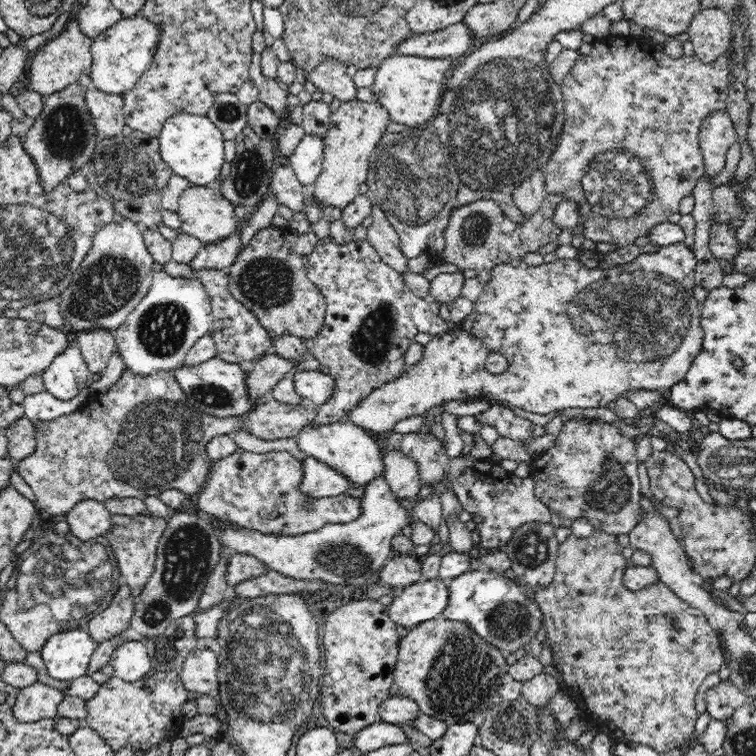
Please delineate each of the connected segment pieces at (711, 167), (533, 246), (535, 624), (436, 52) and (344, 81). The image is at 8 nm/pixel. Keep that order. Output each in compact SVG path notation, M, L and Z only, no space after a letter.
M728 112L715 113L700 126L699 145L708 183L722 174L728 160L726 154L736 140L735 124Z
M547 194L540 210L532 216L526 216L525 223L518 226L502 213L500 206L492 199L475 201L456 206L447 218L443 229L445 240L441 260L444 264L454 264L459 271L476 270L477 278L484 287L490 284L492 270L504 262L524 261L526 254L537 252L548 242L556 241L561 230L551 221L555 208L564 200L559 194Z
M483 567L462 574L448 581L448 584L451 596L441 618L466 623L506 657L511 654L519 657L530 651L531 644L544 625L544 611L540 609L540 603L527 594L527 587L502 573Z
M460 21L430 34L414 34L399 47L399 55L454 60L475 47L475 36L466 22Z
M327 59L308 73L307 79L322 93L330 93L343 102L352 101L357 98L357 88L353 78L346 75L346 69L340 61Z

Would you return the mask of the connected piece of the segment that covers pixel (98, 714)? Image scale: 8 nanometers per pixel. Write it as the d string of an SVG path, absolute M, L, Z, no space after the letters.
M151 669L146 676L142 676L136 682L126 682L114 676L99 686L96 696L86 701L87 716L84 723L90 725L115 752L122 750L122 748L129 748L134 753L140 752L140 750L147 751L149 748L162 744L168 738L173 741L181 737L180 730L182 730L182 724L186 719L182 708L186 702L192 702L195 699L195 694L184 687L184 683L180 680L179 671Z

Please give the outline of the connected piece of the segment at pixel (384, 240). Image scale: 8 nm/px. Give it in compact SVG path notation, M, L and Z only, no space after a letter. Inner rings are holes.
M377 205L372 206L372 214L367 222L367 239L370 245L378 249L380 257L396 272L408 274L408 256L400 249L399 235L391 225L383 210Z

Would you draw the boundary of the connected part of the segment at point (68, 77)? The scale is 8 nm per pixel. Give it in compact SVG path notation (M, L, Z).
M76 19L66 24L66 30L51 38L40 51L33 52L29 63L27 86L31 91L48 96L61 92L68 85L78 81L78 78L86 71L90 72L93 64L91 47L93 40L86 37L80 31Z

